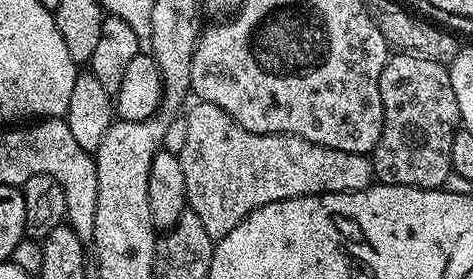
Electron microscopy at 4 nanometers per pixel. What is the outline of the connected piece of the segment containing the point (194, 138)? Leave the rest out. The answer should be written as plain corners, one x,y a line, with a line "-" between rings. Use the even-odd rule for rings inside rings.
198,101
194,103
194,106
192,105
189,106
189,109
191,108
190,113
187,112
185,114
185,119
188,123
188,136
184,142
184,151
180,155
182,166
184,167
186,203
189,212
199,217
200,223
204,223
204,231
208,231
208,235
215,243
224,235
228,235
228,231
232,231
232,227
239,225
252,211
256,211
268,203
276,203
277,201
292,199
293,197
316,197
319,193
351,193
352,191
369,189
375,180
374,162
367,154
353,153
352,151
336,151
332,147
324,147
320,143
312,143
308,139
300,139
296,135
288,135
287,133
253,133
237,125
224,111
220,111
220,107
216,107
212,103

